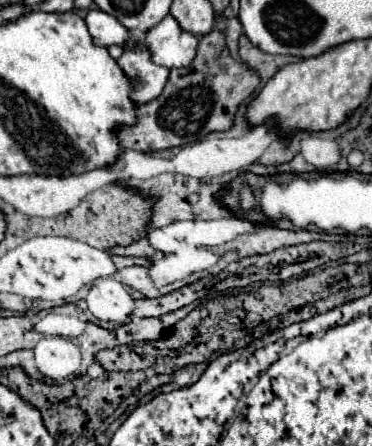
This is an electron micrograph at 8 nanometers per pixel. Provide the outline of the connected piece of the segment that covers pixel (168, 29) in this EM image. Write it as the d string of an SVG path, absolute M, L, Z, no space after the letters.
M165 16L157 26L145 32L143 44L151 52L155 64L165 68L183 68L193 62L199 40L181 30L173 16Z

